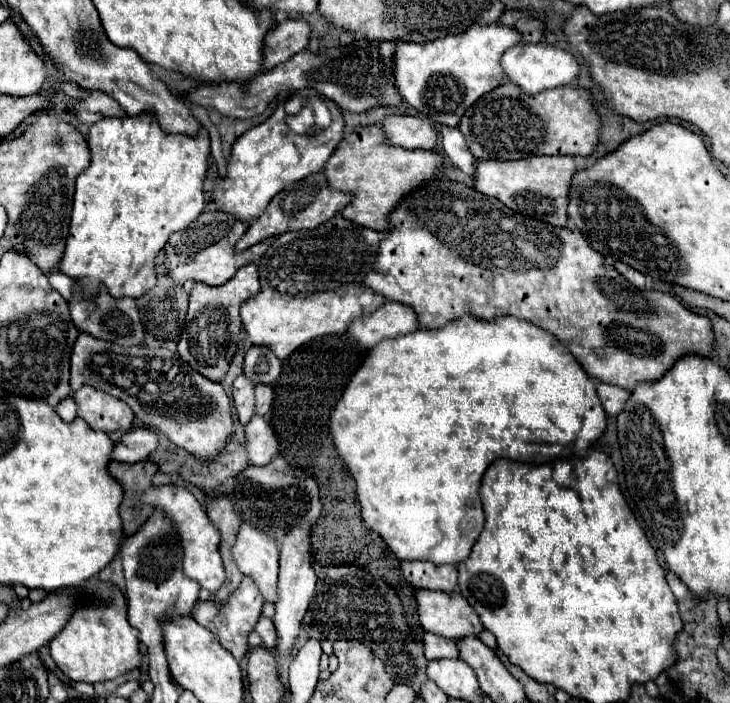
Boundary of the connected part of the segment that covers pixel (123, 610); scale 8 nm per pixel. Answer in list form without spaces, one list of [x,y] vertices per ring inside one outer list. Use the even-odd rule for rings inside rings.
[[[97,578],[87,580],[83,594],[87,596],[65,624],[65,628],[49,642],[49,652],[57,668],[71,682],[97,684],[113,680],[139,666],[139,634],[127,622],[127,604],[123,594],[109,582]]]

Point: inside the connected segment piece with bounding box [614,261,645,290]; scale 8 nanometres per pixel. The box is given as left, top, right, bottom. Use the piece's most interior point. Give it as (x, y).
(636, 278)

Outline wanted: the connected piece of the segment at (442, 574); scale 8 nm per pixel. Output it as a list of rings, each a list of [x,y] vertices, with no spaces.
[[[401,562],[401,572],[415,588],[457,592],[457,566],[437,566],[433,562]]]

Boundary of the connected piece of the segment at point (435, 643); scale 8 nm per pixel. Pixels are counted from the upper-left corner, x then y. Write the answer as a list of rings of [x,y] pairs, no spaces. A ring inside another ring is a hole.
[[[425,632],[423,638],[425,644],[425,658],[427,660],[439,660],[439,658],[459,658],[459,648],[457,642],[435,636],[431,632]]]

